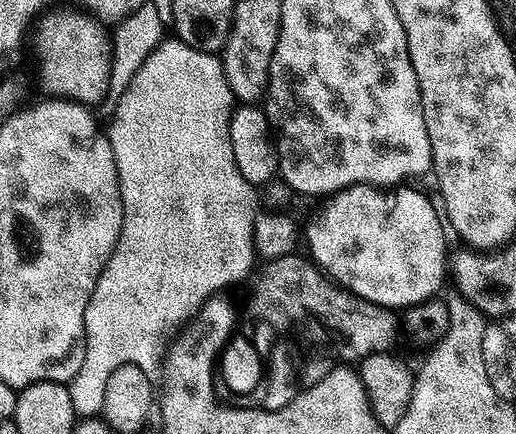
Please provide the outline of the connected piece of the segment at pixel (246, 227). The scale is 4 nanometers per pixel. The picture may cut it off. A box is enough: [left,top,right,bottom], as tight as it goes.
[67,38,259,418]

